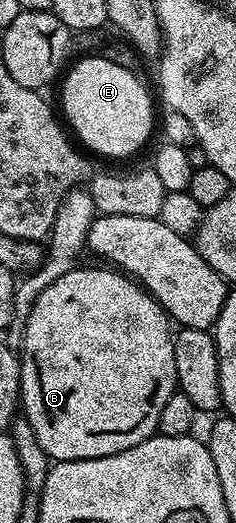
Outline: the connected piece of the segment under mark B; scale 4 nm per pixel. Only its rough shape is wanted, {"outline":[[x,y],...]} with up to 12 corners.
{"outline":[[77,266],[34,302],[23,418],[52,461],[122,453],[177,391],[169,316]]}

